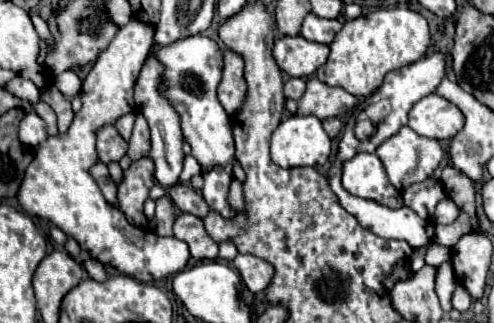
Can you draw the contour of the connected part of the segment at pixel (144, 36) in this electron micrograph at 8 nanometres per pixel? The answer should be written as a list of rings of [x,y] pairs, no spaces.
[[[132,19],[116,33],[82,81],[82,109],[75,113],[70,129],[38,145],[34,161],[28,165],[16,195],[28,215],[52,221],[104,265],[146,283],[182,271],[190,259],[188,245],[176,237],[158,237],[150,229],[132,227],[126,217],[102,197],[88,169],[98,159],[96,133],[106,125],[114,125],[118,117],[134,111],[134,81],[138,79],[152,43],[154,29],[138,19]]]

